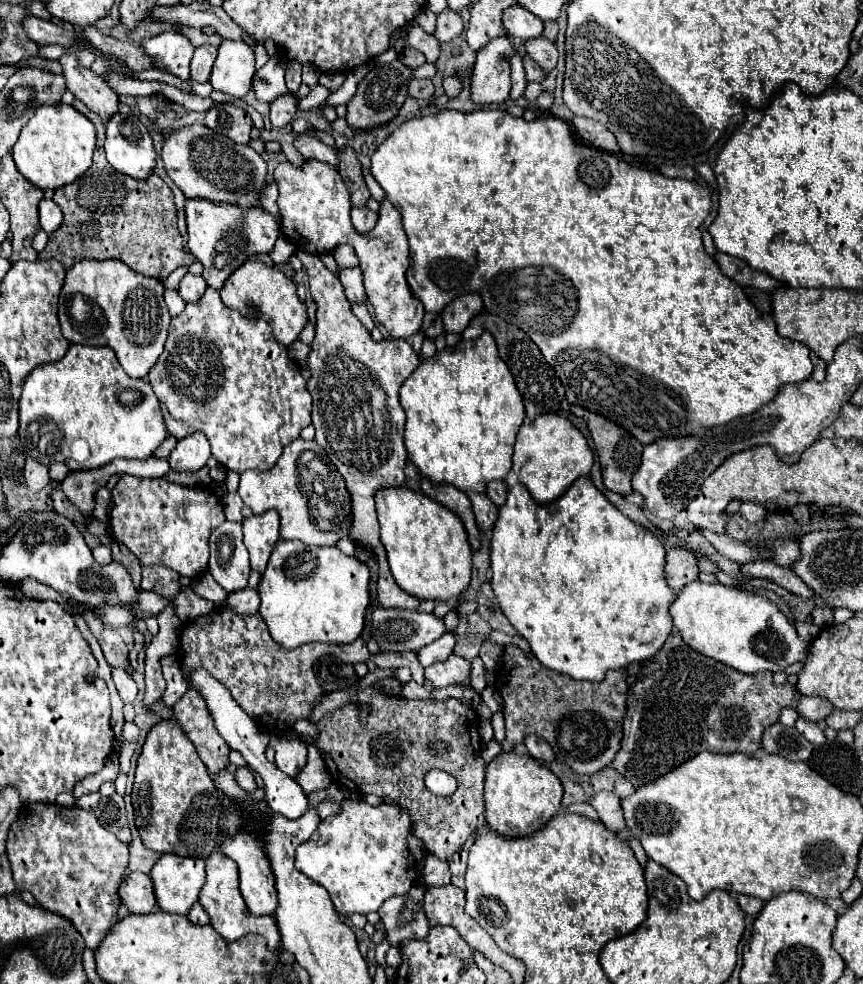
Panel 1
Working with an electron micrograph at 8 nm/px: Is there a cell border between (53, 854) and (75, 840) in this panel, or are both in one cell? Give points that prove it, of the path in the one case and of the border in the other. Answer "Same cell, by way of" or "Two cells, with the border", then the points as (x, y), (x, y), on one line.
Same cell, by way of (55, 830), (73, 836)

